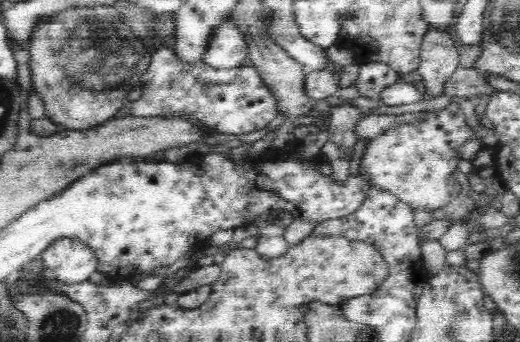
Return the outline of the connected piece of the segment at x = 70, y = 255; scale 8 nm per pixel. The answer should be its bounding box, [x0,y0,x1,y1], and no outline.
[41,235,99,284]

